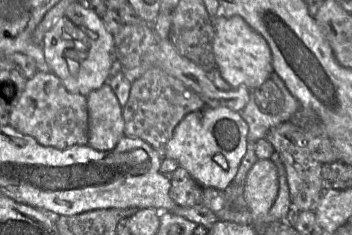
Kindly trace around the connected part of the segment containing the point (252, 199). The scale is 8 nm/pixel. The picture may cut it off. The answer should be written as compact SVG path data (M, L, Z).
M258 160L247 173L243 196L254 218L263 218L278 195L278 172L271 160Z

